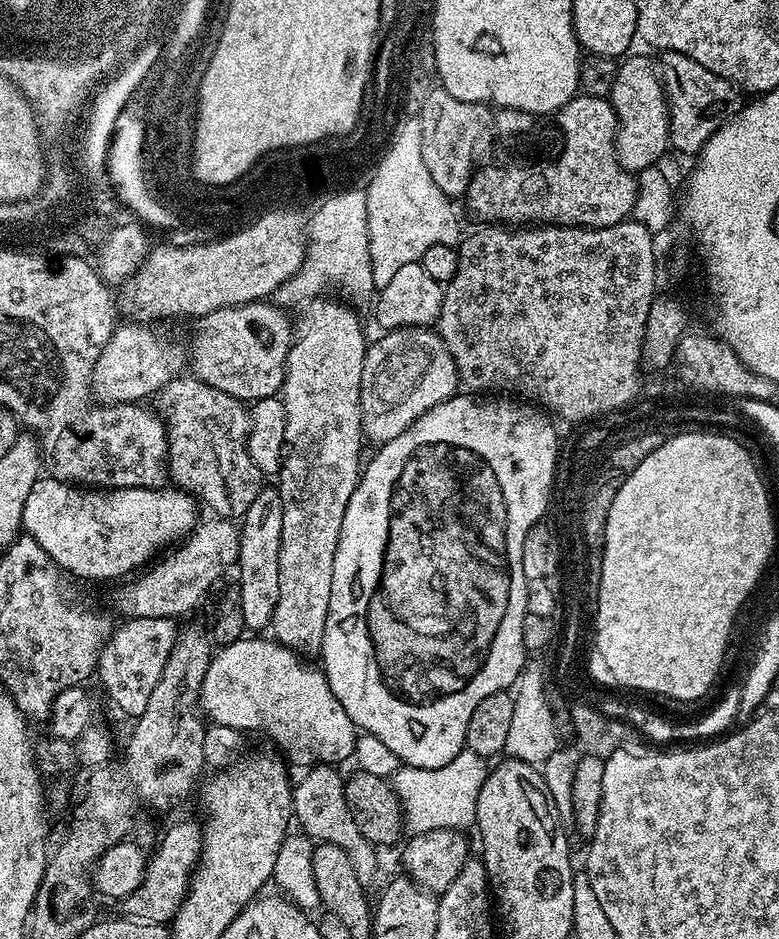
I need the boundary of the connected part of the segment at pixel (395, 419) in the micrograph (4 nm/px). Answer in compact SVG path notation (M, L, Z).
M393 328L383 333L381 340L372 340L368 353L362 362L362 378L360 379L360 414L365 441L372 446L379 446L398 438L402 430L406 430L426 410L446 402L457 395L461 387L460 375L454 366L454 358L450 358L450 350L446 350L446 342L442 342L439 332L427 328Z

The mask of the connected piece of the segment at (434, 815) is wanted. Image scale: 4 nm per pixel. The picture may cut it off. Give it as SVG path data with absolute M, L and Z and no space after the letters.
M463 751L454 758L454 762L446 762L446 766L437 768L400 767L390 778L392 789L404 809L404 822L407 831L412 834L454 828L471 829L476 823L476 807L478 794L482 790L482 782L486 782L490 771L485 757L470 751Z

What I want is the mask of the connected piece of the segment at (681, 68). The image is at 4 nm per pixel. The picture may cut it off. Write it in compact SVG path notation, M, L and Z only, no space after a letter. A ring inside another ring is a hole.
M661 51L659 56L660 85L664 87L664 97L668 100L669 145L680 154L698 154L704 149L704 143L740 111L741 89L714 74L714 70L706 70L706 66L694 62L694 58L686 58L686 54Z

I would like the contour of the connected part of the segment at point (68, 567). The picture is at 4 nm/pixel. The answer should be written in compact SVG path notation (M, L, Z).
M40 478L26 500L22 528L69 577L119 581L143 569L159 548L167 549L187 537L198 523L195 503L189 493L172 486L85 490Z

